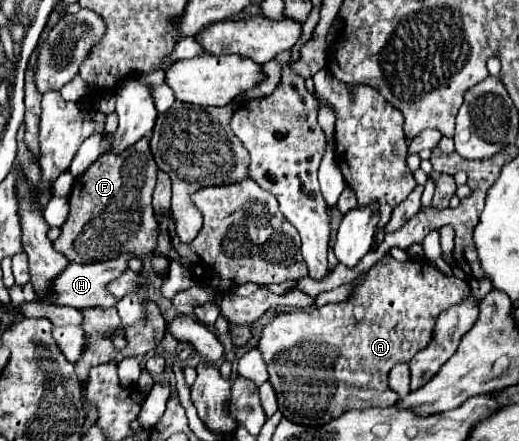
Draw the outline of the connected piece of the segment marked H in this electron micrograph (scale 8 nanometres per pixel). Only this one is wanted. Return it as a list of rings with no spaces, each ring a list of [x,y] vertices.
[[[121,254],[121,258],[113,258],[109,262],[91,262],[91,264],[69,264],[61,276],[55,278],[53,284],[53,302],[73,308],[91,308],[91,306],[115,306],[119,302],[117,296],[109,294],[107,286],[113,278],[119,278],[129,266],[129,254]]]

